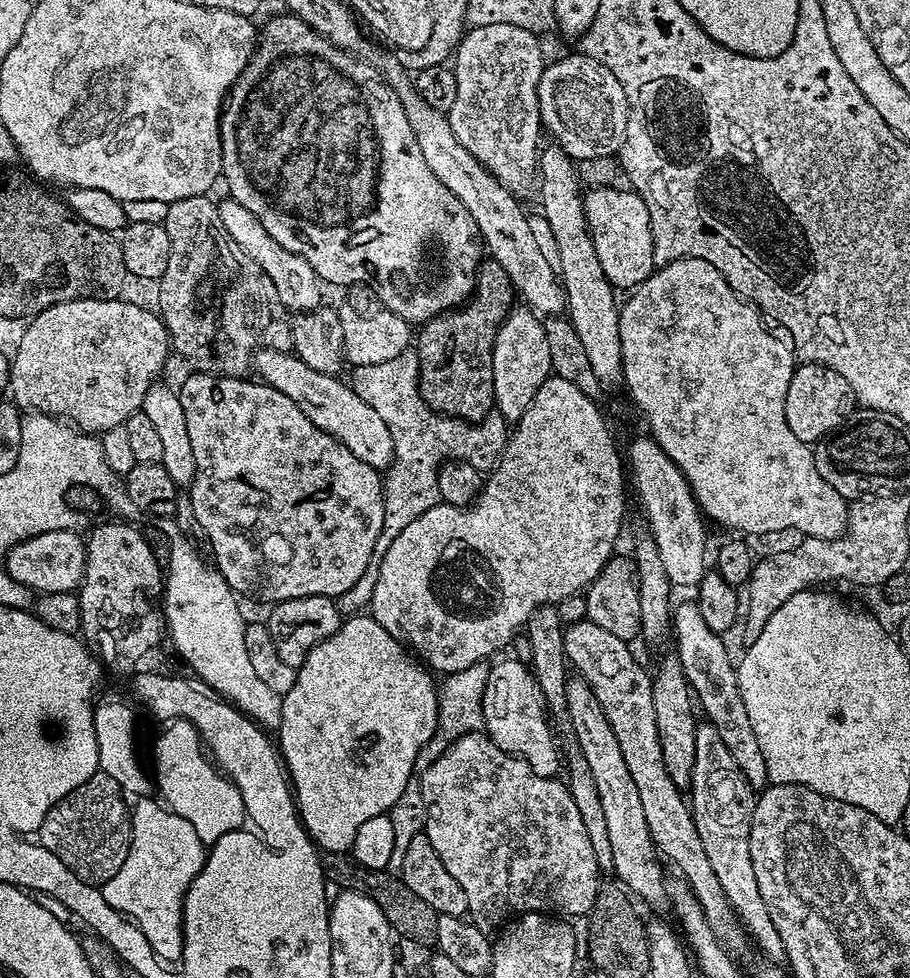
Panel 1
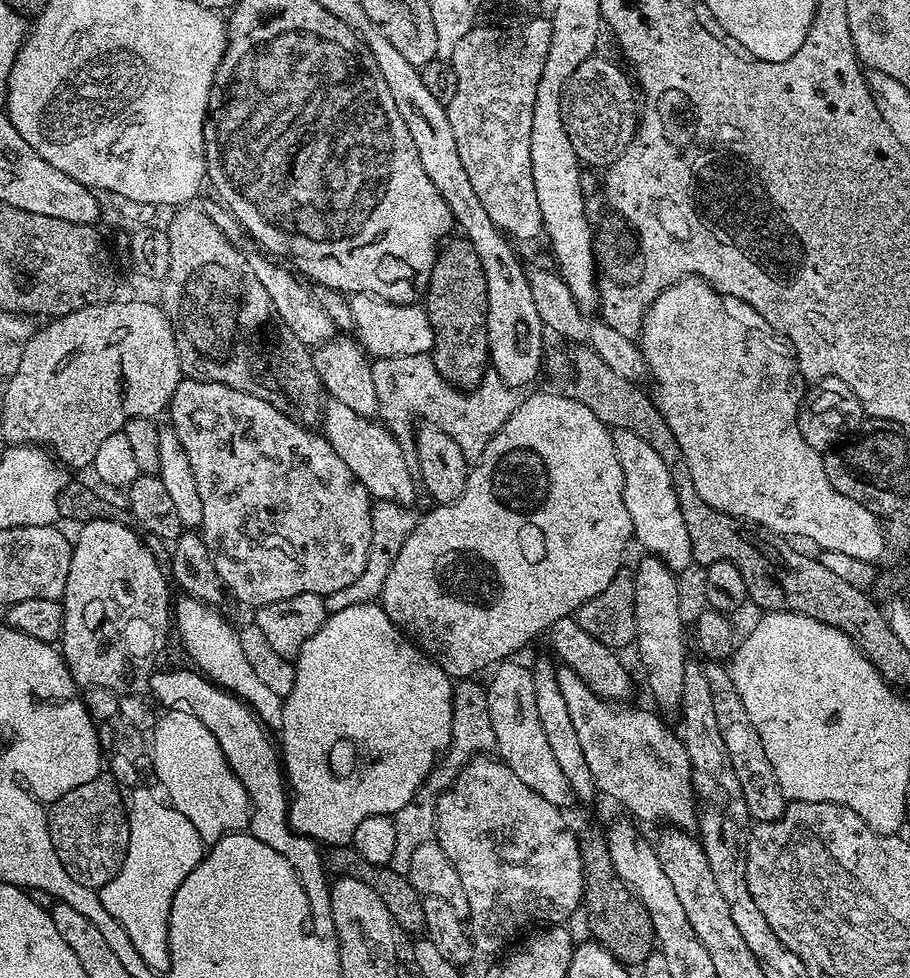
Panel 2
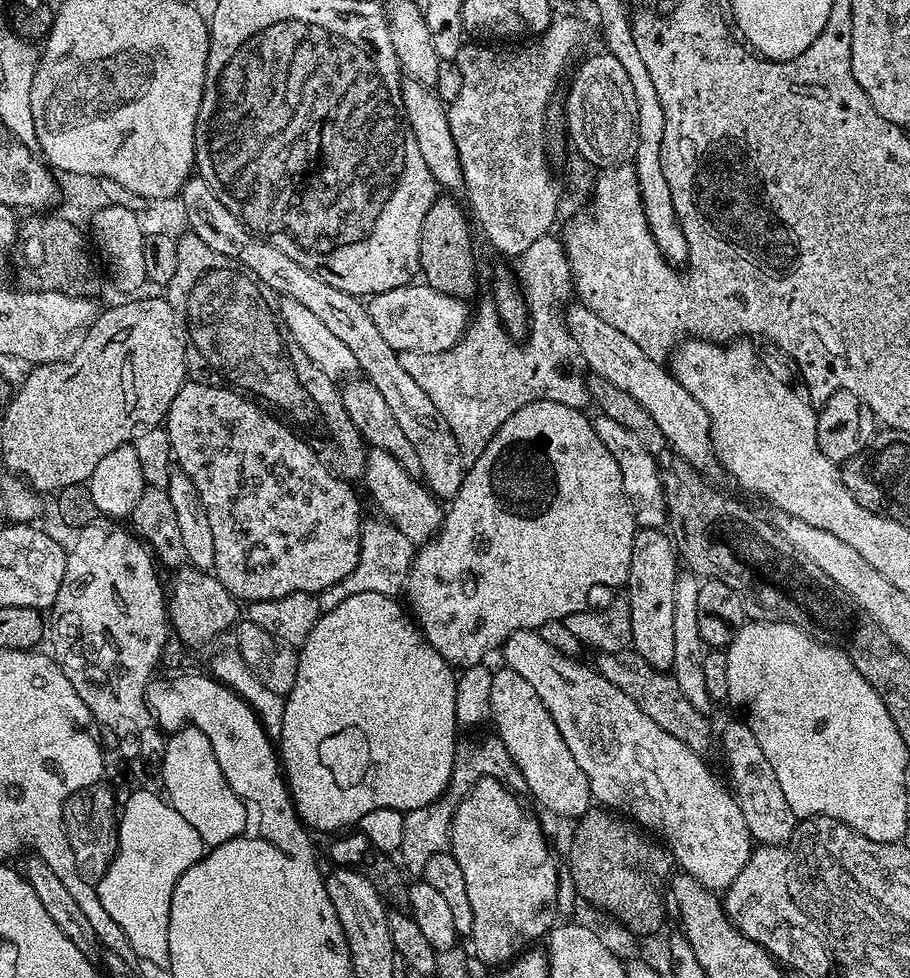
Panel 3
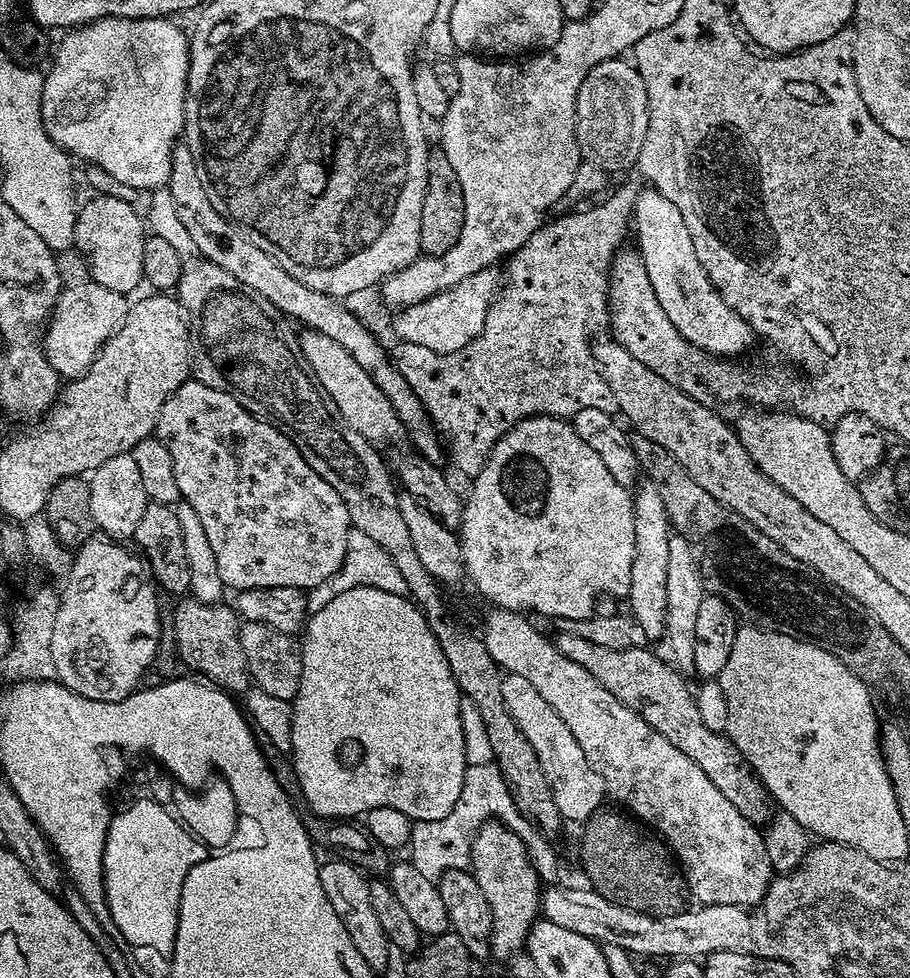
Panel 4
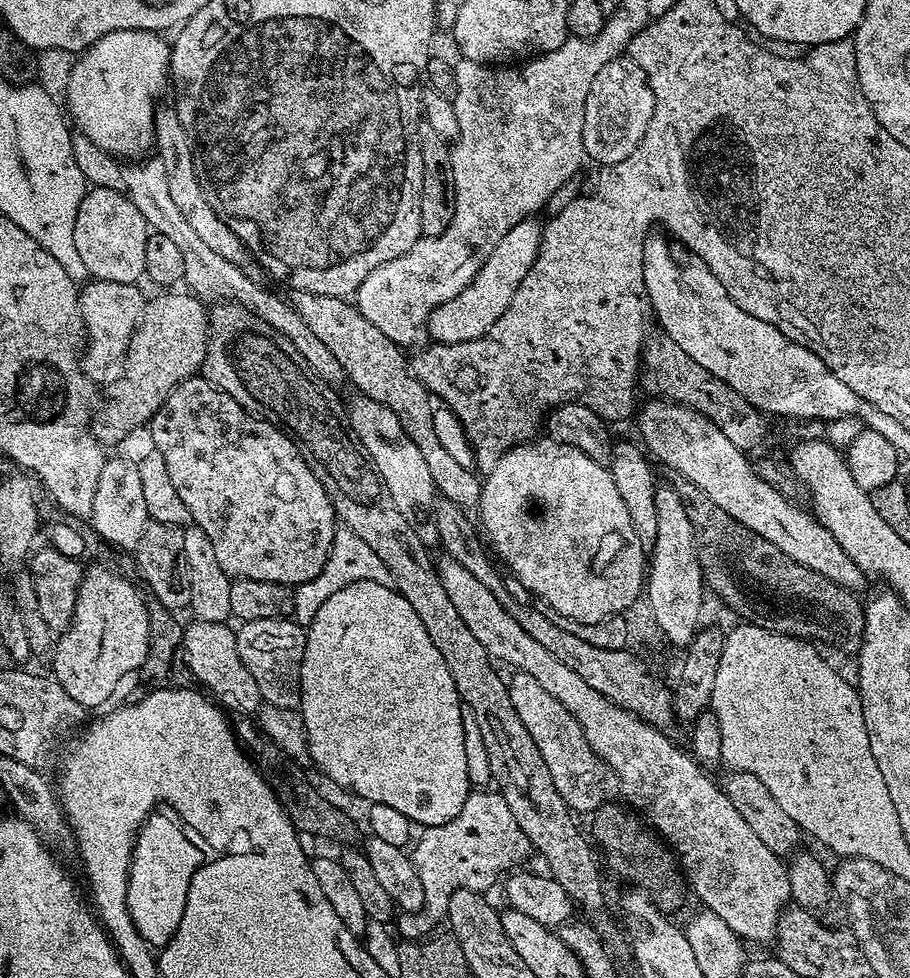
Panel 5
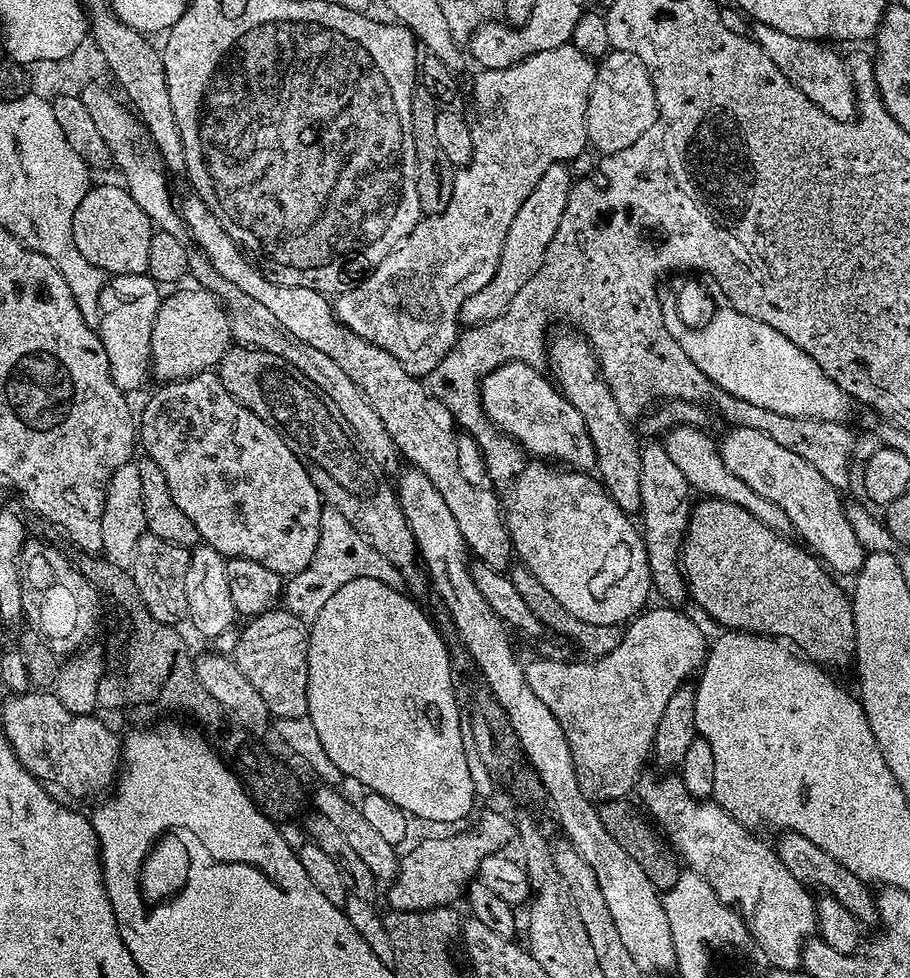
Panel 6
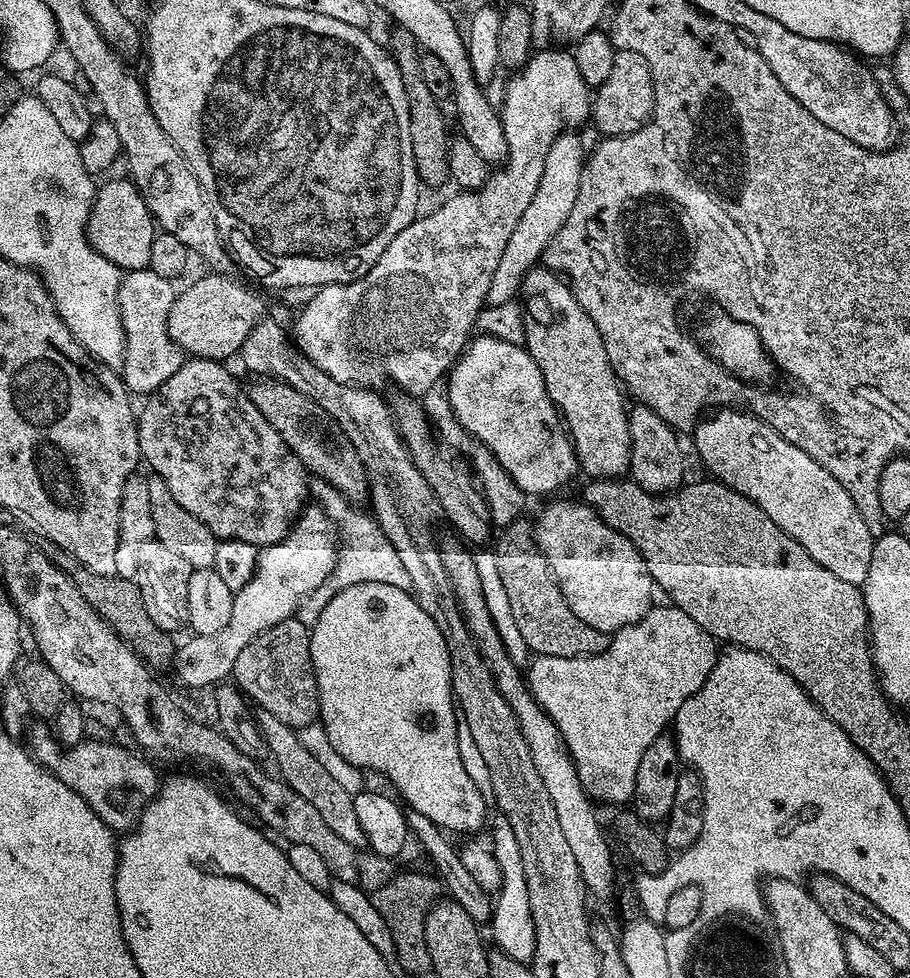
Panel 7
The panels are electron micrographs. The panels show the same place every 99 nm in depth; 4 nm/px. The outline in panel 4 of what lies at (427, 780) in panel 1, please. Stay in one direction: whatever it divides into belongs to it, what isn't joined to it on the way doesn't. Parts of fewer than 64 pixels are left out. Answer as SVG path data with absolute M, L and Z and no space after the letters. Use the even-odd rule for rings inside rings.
M490 819L472 838L470 868L490 906L492 930L488 933L488 946L491 955L515 957L527 945L530 930L541 915L542 878L534 870L526 846L505 824Z

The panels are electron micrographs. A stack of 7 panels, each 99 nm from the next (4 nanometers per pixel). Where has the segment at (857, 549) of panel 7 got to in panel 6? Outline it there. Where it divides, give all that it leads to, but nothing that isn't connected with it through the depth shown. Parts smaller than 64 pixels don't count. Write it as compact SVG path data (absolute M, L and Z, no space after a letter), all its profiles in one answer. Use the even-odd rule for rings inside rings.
M749 428L727 429L724 440L719 441L722 462L732 474L742 478L754 494L762 494L762 498L770 498L774 506L778 506L790 518L792 529L800 534L805 545L833 573L851 577L860 571L864 564L864 547L858 542L858 534L854 534L854 526L850 526L850 518L845 501L840 501L841 489L834 487L806 458L798 458L794 450L785 450L779 442L774 442L767 434Z

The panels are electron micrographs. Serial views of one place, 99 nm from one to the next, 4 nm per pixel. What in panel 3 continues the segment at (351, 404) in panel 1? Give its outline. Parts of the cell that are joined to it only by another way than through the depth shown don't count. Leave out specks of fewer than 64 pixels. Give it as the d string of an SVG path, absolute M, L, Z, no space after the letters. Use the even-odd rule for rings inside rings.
M369 447L366 453L362 484L368 487L373 502L380 507L379 515L398 530L402 530L402 534L410 538L413 546L428 543L439 533L440 524L444 520L445 509L441 501L417 477L402 470L400 463L390 454L386 454L386 450Z

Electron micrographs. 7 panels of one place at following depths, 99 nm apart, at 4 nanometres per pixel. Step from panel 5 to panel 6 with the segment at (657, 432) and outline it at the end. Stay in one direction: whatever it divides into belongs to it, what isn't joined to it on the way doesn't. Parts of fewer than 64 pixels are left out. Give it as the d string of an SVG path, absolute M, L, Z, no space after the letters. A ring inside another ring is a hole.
M677 426L672 428L662 440L666 454L670 454L670 459L678 465L678 470L682 470L690 487L697 493L704 492L700 494L713 500L725 500L734 502L734 506L742 506L742 510L748 510L750 514L754 514L754 518L758 518L758 522L770 526L778 533L791 533L793 529L790 518L786 518L784 511L774 506L770 498L762 498L762 494L754 494L754 490L750 490L750 486L742 482L742 478L738 478L726 468L722 462L719 443L715 439L712 441L706 432L703 427Z

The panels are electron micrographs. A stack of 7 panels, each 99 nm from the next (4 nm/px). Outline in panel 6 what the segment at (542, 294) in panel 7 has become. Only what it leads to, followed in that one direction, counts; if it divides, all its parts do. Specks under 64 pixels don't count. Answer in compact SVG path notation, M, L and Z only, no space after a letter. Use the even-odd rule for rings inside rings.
M576 330L560 332L551 337L546 348L546 364L552 367L551 379L564 397L575 406L578 414L586 422L586 430L594 442L598 479L604 488L618 502L618 506L629 514L640 512L642 502L642 447L641 437L637 435L633 421L622 416L614 394L600 371L600 361L588 339Z

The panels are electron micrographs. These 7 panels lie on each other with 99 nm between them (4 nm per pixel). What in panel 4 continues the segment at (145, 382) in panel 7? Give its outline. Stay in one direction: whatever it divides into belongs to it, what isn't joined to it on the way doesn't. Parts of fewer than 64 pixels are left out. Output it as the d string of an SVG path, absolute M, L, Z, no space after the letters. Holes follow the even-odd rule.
M90 278L85 279L85 284L72 284L69 288L67 285L61 291L42 333L46 358L61 378L77 380L88 373L101 346L119 330L126 318L130 304L124 300L127 300L125 293L106 290L106 286L98 286Z

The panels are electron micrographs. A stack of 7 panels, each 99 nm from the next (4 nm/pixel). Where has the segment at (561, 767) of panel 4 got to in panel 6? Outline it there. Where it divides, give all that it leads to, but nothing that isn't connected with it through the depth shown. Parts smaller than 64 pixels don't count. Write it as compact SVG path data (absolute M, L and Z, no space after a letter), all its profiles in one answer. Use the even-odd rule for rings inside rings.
M659 606L660 608L649 607L640 613L624 628L624 637L622 642L618 642L618 650L610 650L610 654L599 658L589 659L589 664L567 664L564 660L532 660L524 664L524 673L526 682L530 684L530 690L546 704L550 714L558 718L562 730L566 734L566 742L570 746L570 758L574 762L574 770L578 776L578 786L582 786L582 794L586 794L593 802L603 802L606 800L623 800L629 795L628 791L637 787L641 779L640 770L644 766L644 758L648 758L652 751L652 739L658 730L658 722L662 718L662 710L670 703L670 698L674 698L674 690L685 687L687 676L695 677L700 669L704 667L704 658L706 655L706 640L700 633L700 628L687 616L672 606Z

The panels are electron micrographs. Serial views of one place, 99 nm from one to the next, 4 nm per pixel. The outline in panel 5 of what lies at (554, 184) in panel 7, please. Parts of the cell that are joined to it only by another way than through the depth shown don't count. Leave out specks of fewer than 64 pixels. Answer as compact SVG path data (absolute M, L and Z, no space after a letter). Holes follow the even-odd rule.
M529 218L518 222L494 246L490 258L478 270L476 277L462 290L462 294L454 294L450 302L442 302L430 314L428 319L429 337L437 344L457 344L458 342L470 342L474 338L482 338L506 314L510 302L514 302L514 294L518 294L518 286L530 274L530 266L534 266L534 258L540 249L540 233L542 231L541 221L536 218Z

